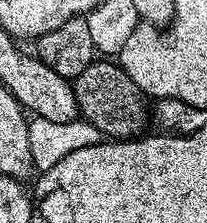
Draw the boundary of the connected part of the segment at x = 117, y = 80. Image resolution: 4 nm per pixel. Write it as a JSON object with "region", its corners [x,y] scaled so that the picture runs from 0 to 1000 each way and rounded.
{"region":[[[459,260],[425,314],[406,314],[406,332],[386,332],[348,372],[382,525],[430,547],[498,614],[618,628],[691,587],[681,574],[705,556],[705,520],[715,538],[710,435],[565,283],[512,260]]]}

